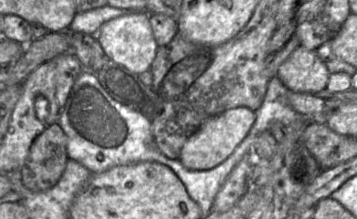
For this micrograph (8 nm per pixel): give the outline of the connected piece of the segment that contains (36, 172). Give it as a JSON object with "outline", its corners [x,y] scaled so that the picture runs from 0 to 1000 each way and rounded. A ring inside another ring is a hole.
{"outline":[[[148,562],[92,644],[56,767],[67,849],[92,877],[146,858],[171,813],[190,731],[185,612],[165,562]]]}

